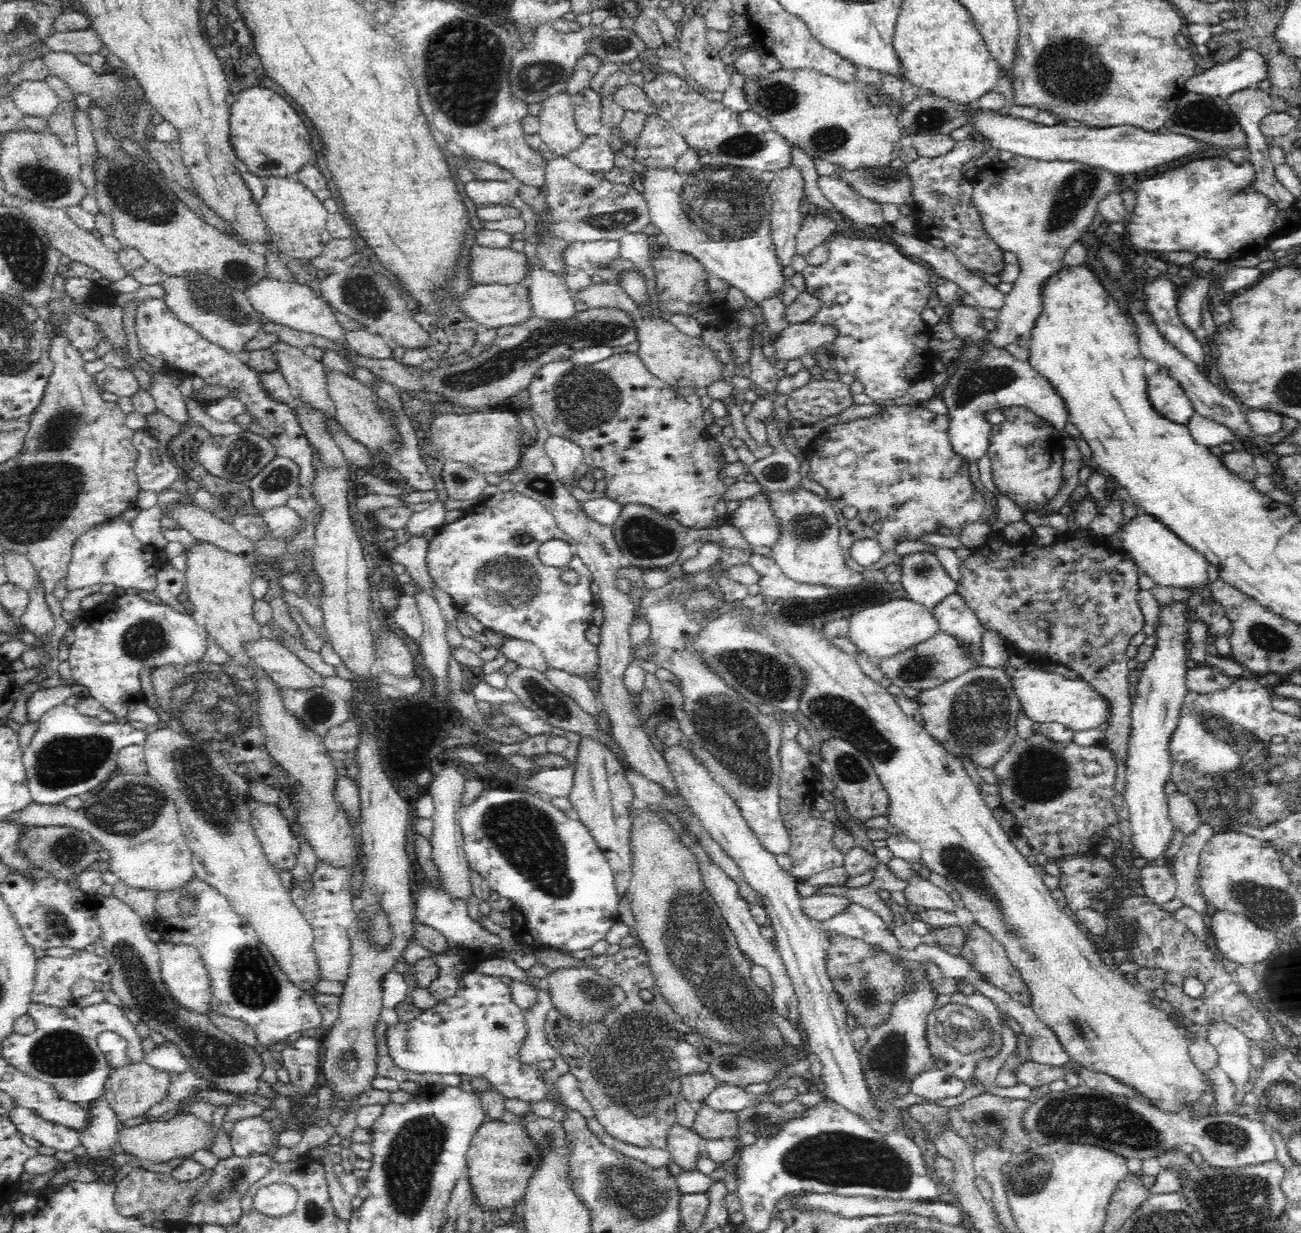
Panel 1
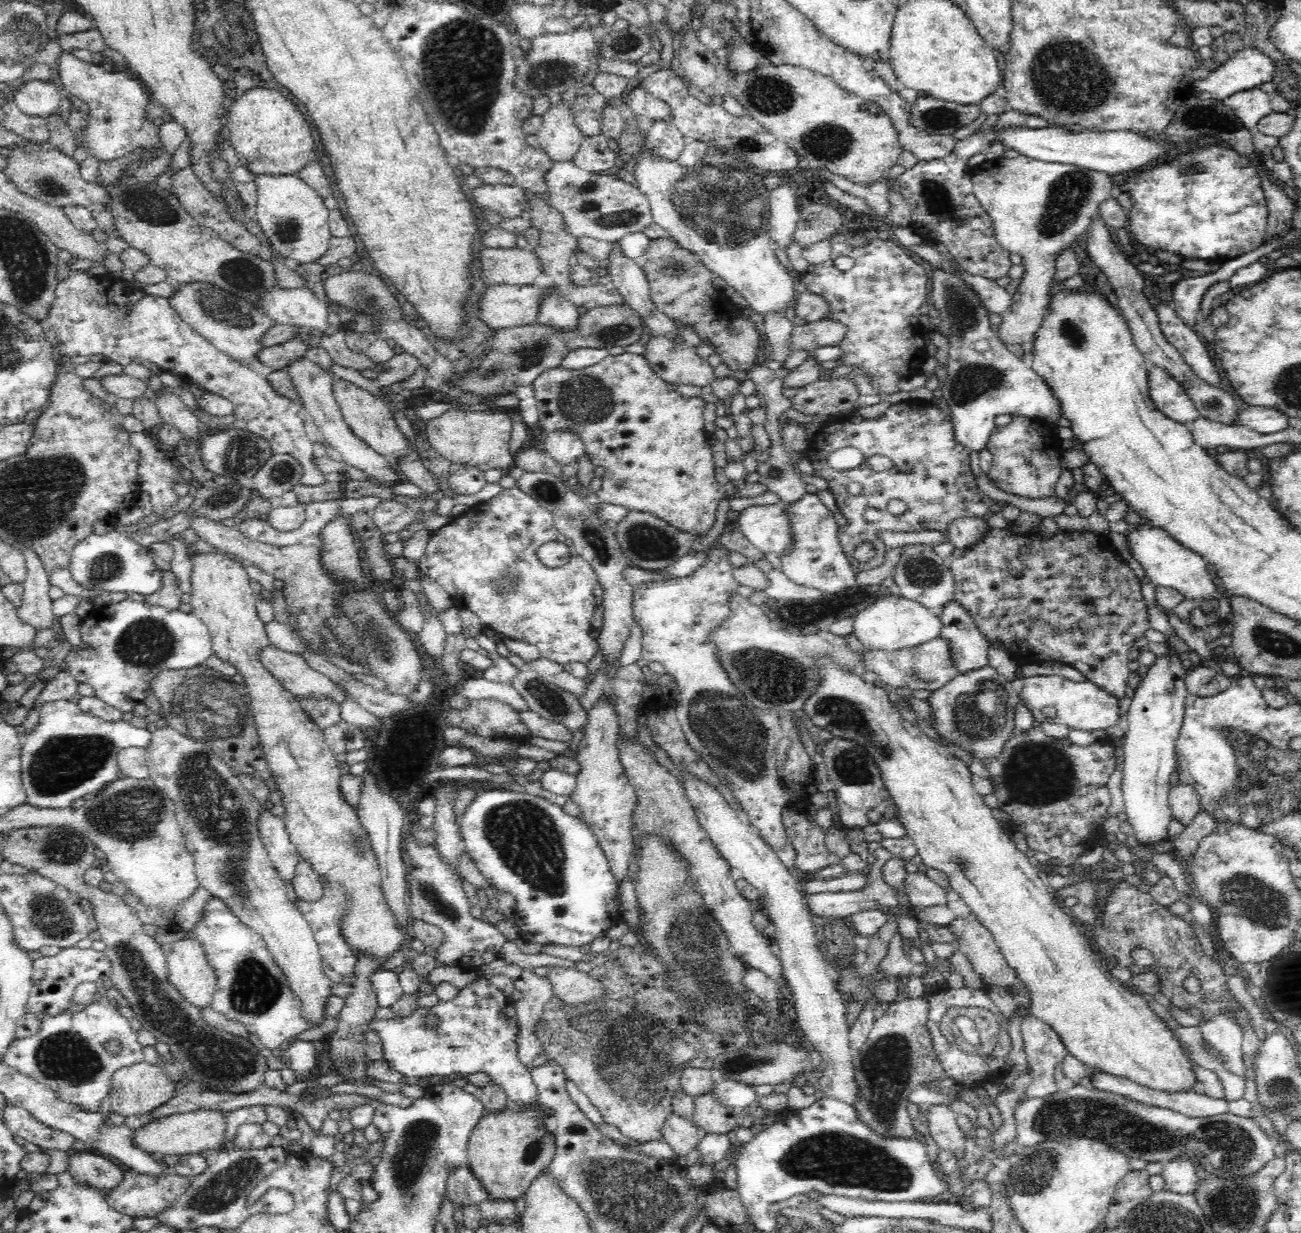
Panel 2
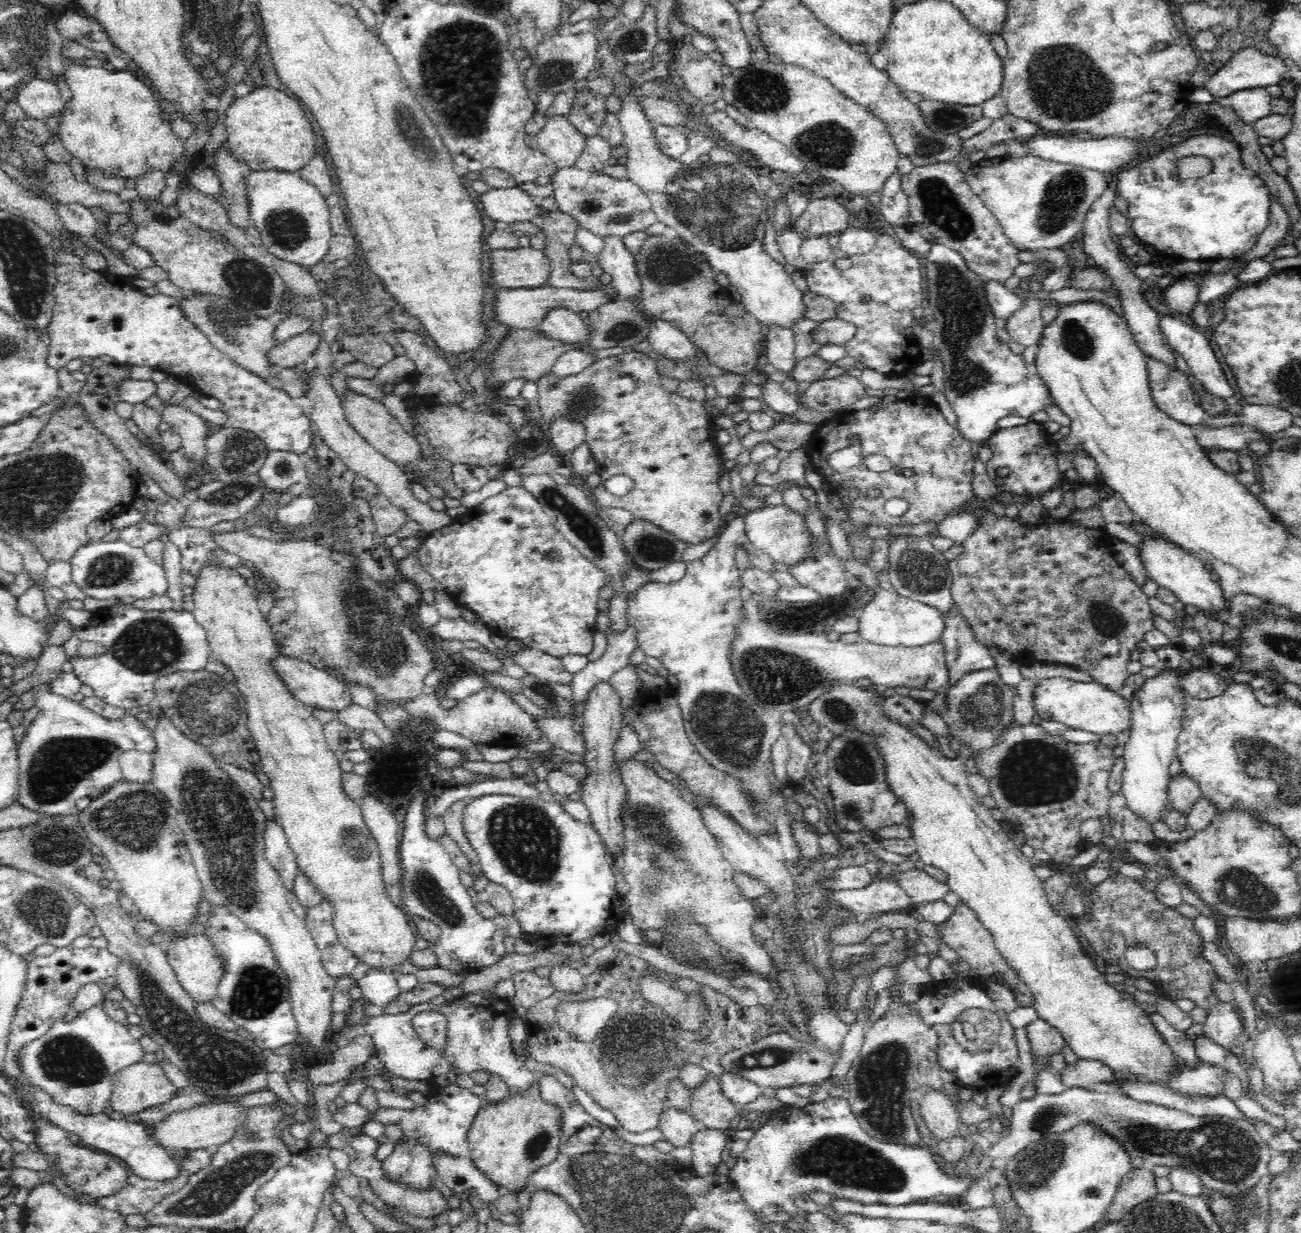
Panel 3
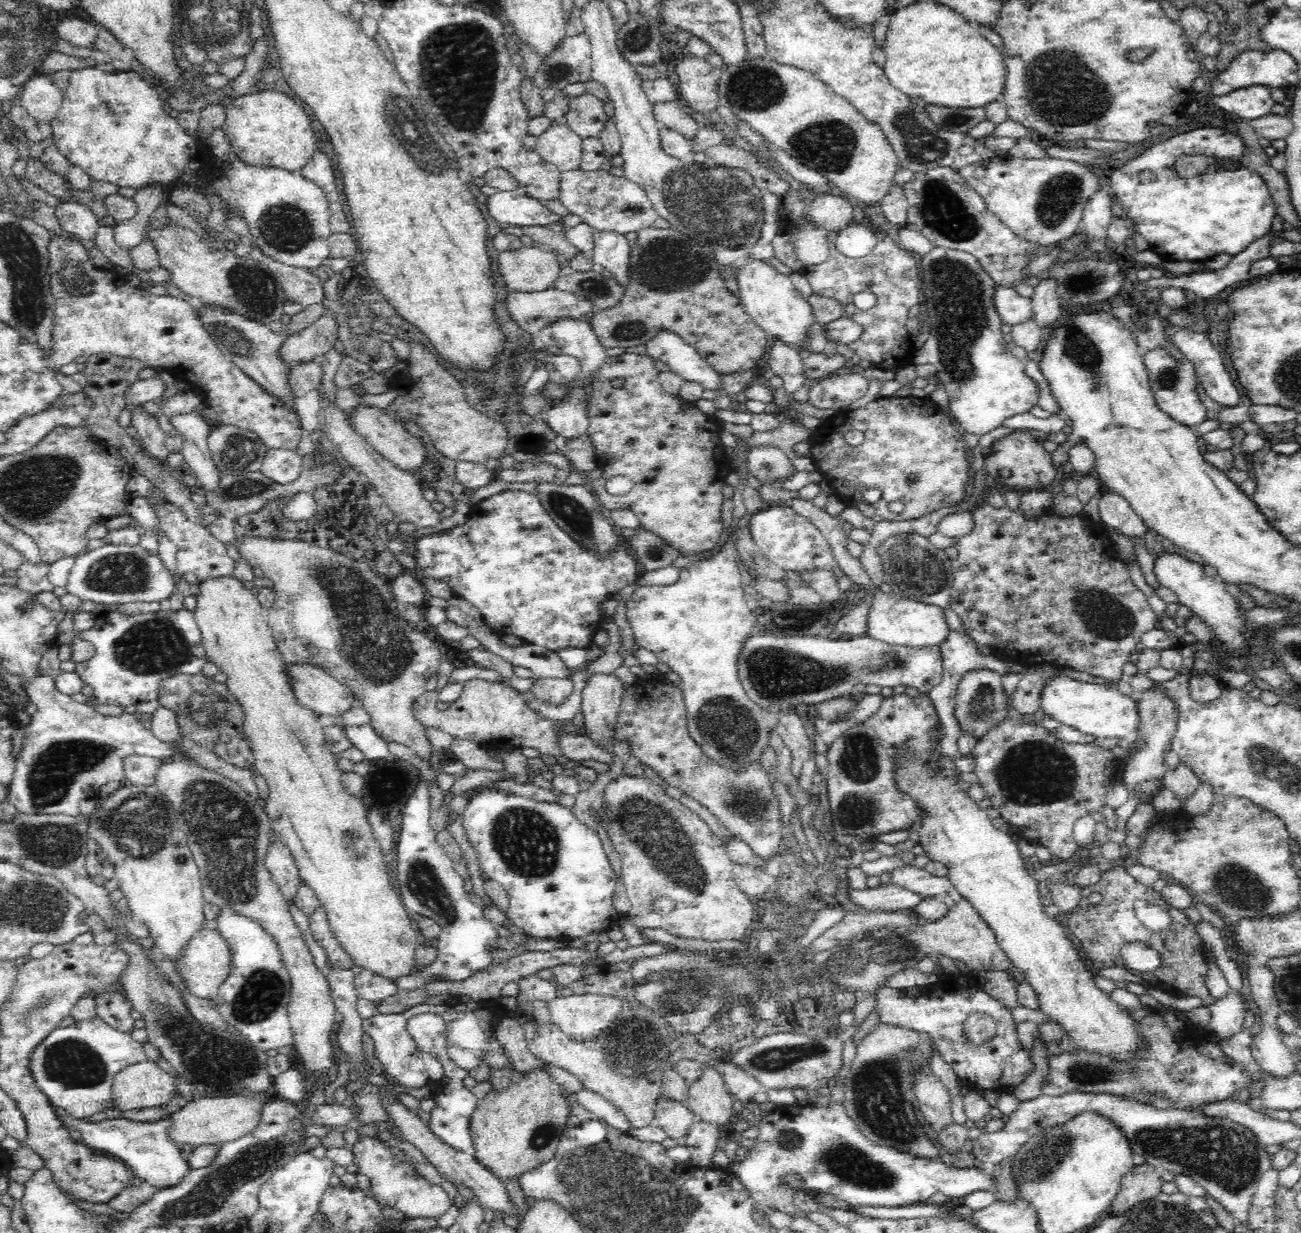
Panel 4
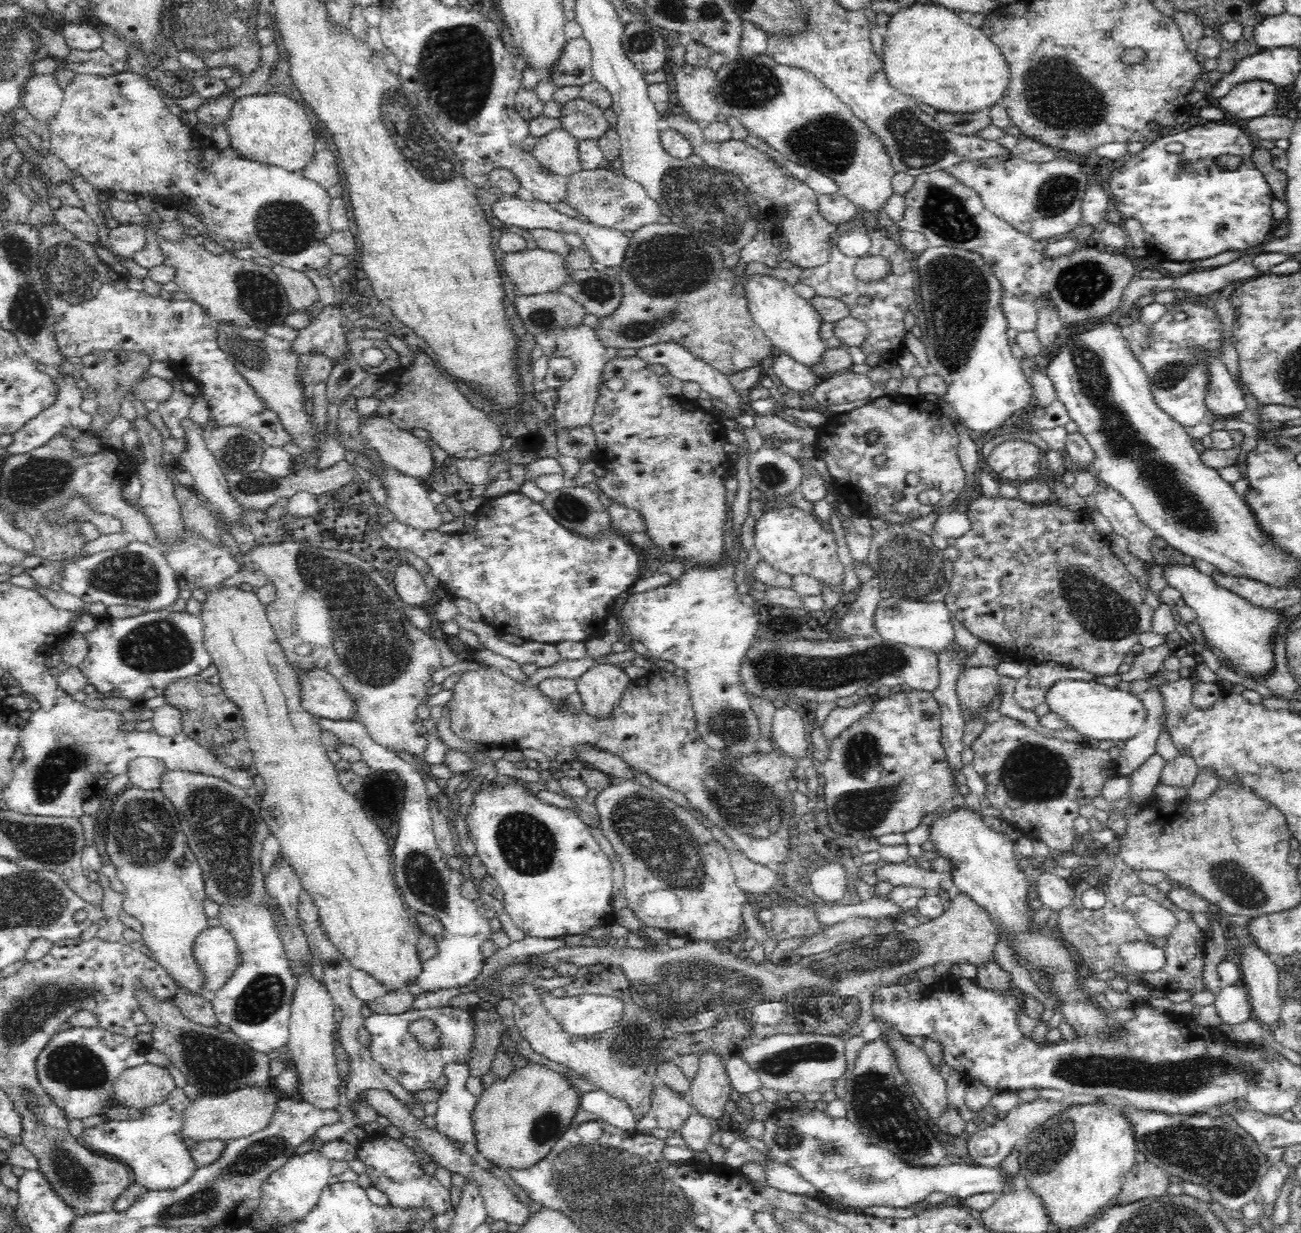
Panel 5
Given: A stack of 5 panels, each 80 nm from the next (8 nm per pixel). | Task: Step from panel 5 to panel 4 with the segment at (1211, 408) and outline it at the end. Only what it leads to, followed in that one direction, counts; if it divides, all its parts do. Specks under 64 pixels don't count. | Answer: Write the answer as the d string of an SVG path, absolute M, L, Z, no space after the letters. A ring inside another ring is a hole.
M1168 326L1168 340L1172 342L1183 354L1186 359L1192 361L1196 365L1196 373L1200 377L1200 384L1204 388L1206 396L1222 406L1222 408L1238 408L1242 404L1242 394L1238 392L1236 384L1232 382L1226 366L1224 366L1224 360L1220 356L1220 352L1214 348L1208 338L1205 338L1203 334L1197 334L1197 332L1187 332L1187 330L1181 330L1181 328L1174 328L1169 330L1171 326Z

